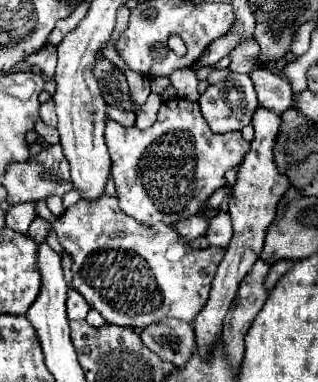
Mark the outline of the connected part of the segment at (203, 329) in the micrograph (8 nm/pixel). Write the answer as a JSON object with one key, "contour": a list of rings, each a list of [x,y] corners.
{"contour":[[[257,106],[257,110],[253,112],[251,124],[255,130],[255,138],[251,140],[251,148],[237,168],[237,182],[231,186],[231,196],[229,196],[229,216],[231,216],[231,224],[233,224],[233,238],[231,238],[231,242],[225,250],[225,258],[221,260],[217,274],[213,278],[209,300],[193,322],[197,346],[201,348],[201,352],[209,350],[209,346],[219,340],[221,328],[223,328],[223,318],[237,294],[239,282],[257,262],[263,242],[265,242],[267,226],[275,218],[275,206],[277,206],[279,198],[289,188],[289,180],[285,176],[281,176],[273,164],[273,138],[277,136],[279,122],[281,122],[279,116],[273,110],[267,110],[263,106]]]}

